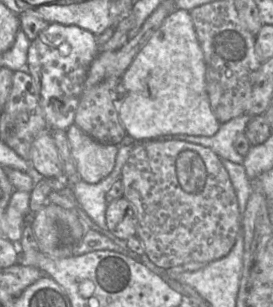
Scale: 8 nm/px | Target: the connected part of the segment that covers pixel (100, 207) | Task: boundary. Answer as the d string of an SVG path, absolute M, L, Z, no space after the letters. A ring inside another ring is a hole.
M134 144L119 146L113 171L96 184L89 184L81 178L74 183L69 183L78 206L92 219L92 221L103 229L103 235L111 239L119 246L127 246L125 240L121 240L113 235L107 228L105 212L107 202L105 195L112 184L121 177L123 165L129 158Z

